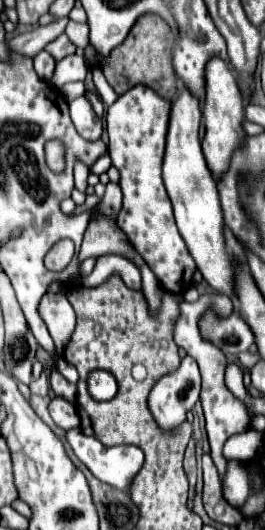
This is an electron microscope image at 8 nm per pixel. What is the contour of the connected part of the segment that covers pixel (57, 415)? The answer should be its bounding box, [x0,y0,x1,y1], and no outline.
[50,397,80,429]

